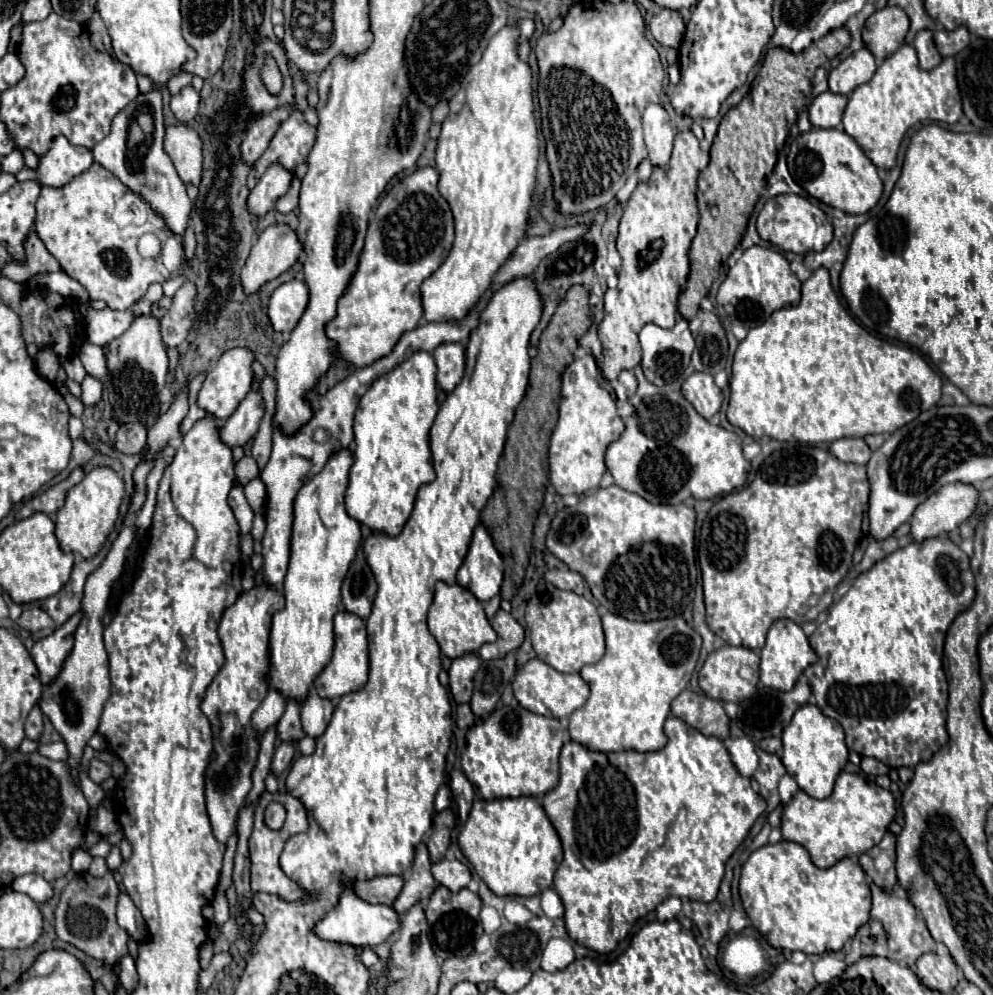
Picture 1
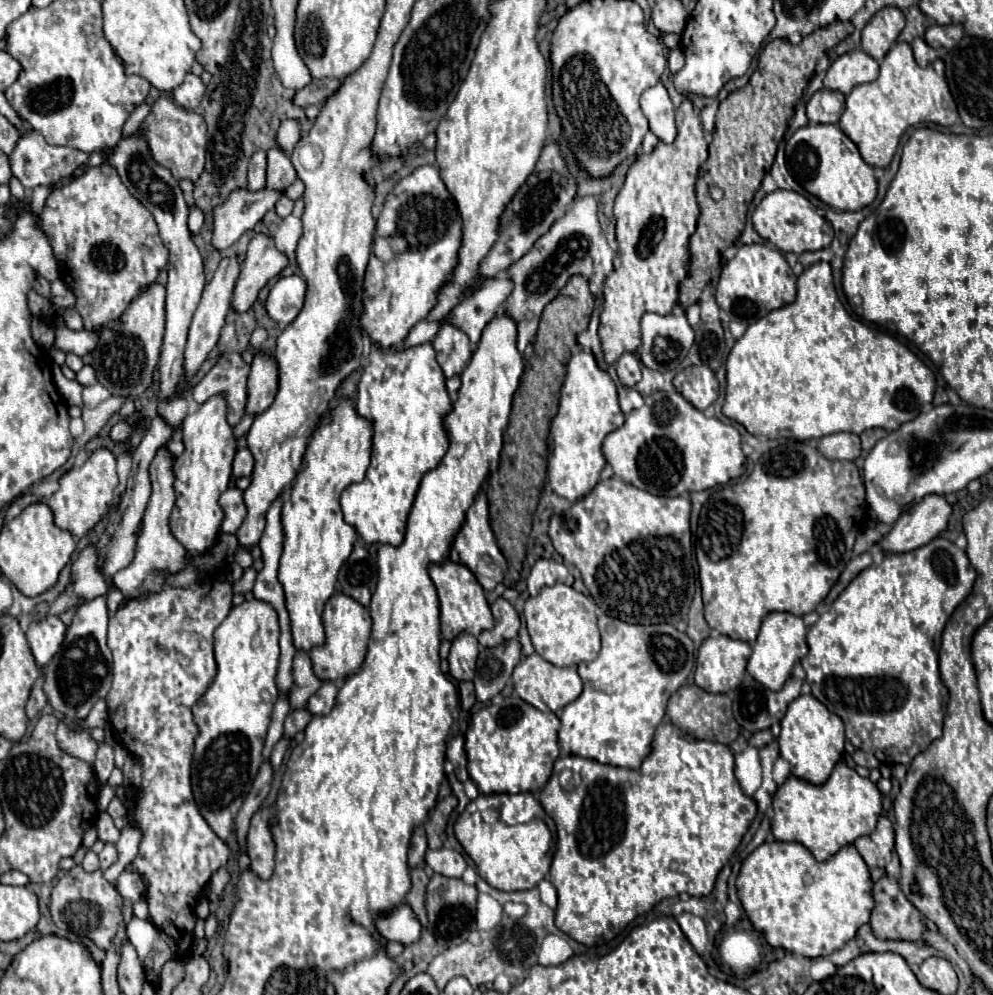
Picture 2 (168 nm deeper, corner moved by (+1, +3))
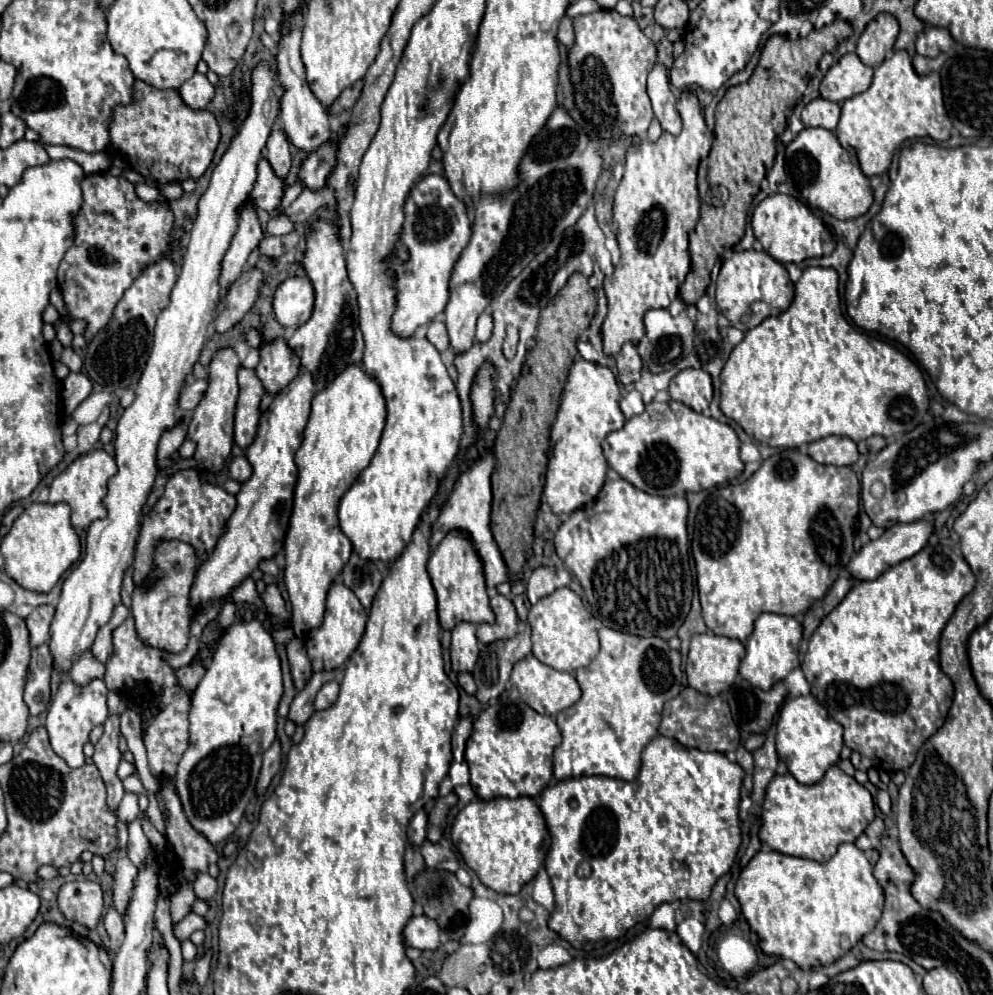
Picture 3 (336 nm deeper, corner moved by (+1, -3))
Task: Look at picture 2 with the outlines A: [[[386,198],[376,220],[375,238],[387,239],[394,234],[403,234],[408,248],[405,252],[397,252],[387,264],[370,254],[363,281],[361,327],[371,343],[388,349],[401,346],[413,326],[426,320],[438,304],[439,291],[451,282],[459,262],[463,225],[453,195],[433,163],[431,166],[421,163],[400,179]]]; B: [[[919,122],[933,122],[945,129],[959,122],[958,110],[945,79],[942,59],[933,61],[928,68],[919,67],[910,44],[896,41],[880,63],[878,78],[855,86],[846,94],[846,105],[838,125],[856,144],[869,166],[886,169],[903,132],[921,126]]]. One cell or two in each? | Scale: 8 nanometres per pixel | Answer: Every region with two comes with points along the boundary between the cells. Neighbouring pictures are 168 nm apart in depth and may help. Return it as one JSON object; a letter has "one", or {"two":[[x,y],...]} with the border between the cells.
{"A":"one","B":"one"}

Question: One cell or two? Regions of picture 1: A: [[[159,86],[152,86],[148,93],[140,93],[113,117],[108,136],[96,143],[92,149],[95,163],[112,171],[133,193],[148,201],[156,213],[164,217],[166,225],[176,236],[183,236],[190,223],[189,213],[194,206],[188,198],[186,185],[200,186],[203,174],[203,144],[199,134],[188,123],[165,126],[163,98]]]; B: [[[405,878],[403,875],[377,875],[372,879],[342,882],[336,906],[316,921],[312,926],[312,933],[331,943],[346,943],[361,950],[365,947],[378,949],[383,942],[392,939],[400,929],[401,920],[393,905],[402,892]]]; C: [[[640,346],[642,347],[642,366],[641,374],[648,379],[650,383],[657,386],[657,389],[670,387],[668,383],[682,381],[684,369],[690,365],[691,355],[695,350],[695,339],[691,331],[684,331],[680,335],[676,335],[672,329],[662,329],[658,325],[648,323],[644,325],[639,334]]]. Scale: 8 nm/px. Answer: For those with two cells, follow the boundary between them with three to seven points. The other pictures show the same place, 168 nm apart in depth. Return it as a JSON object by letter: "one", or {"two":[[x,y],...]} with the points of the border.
{"A":{"two":[[166,126],[162,142],[163,150],[185,185]]},"B":{"two":[[350,883],[352,889],[364,900],[372,904],[383,903],[392,907]]},"C":"one"}

